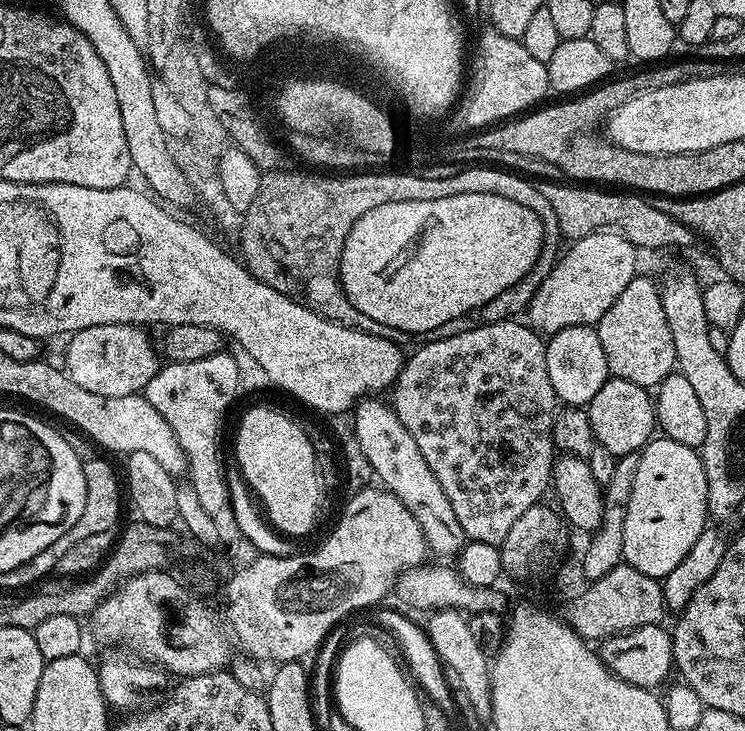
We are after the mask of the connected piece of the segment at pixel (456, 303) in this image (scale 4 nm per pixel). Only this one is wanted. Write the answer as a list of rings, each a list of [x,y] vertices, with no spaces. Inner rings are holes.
[[[459,192],[450,198],[430,198],[429,200],[407,200],[406,202],[386,202],[382,206],[374,206],[346,234],[346,242],[342,246],[340,255],[340,284],[344,287],[344,293],[350,302],[362,314],[374,318],[374,322],[382,322],[389,330],[396,328],[400,332],[432,332],[435,328],[440,328],[443,324],[448,324],[451,320],[456,320],[459,316],[464,316],[467,312],[472,312],[475,308],[480,308],[483,304],[488,304],[491,300],[499,298],[503,292],[508,292],[520,279],[527,277],[532,271],[532,267],[540,263],[542,253],[546,245],[546,224],[534,210],[527,208],[522,202],[514,202],[510,198],[502,198],[498,194],[489,192]]]

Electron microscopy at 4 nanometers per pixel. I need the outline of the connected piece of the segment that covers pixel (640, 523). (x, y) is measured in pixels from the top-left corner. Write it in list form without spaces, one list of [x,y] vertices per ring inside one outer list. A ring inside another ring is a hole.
[[[667,438],[649,440],[640,452],[638,474],[634,474],[632,490],[625,503],[623,563],[634,570],[642,570],[642,574],[663,581],[670,570],[674,570],[674,566],[678,566],[678,562],[682,562],[686,554],[690,554],[690,546],[698,542],[698,534],[704,532],[709,520],[706,470],[700,461],[699,451]]]

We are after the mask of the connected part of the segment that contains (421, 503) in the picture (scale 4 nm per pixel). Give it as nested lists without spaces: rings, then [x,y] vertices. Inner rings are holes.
[[[380,398],[359,401],[354,408],[354,431],[358,445],[372,467],[373,475],[377,475],[381,479],[381,485],[395,494],[410,510],[410,514],[413,514],[429,551],[434,556],[457,557],[468,541],[467,536],[449,498],[434,477],[434,472],[430,470],[430,466],[426,466],[426,458],[422,458],[418,442],[414,442],[414,438],[410,438],[410,430],[406,430],[406,426],[398,422],[391,403],[384,401],[383,404]]]

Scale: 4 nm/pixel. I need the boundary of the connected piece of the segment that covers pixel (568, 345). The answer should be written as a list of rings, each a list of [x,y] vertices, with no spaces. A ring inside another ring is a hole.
[[[591,324],[582,326],[566,326],[566,330],[558,330],[547,337],[546,374],[550,374],[550,386],[554,386],[557,401],[564,406],[587,406],[594,394],[602,390],[602,386],[610,379],[606,354],[602,351],[602,338],[598,338],[595,327]]]

